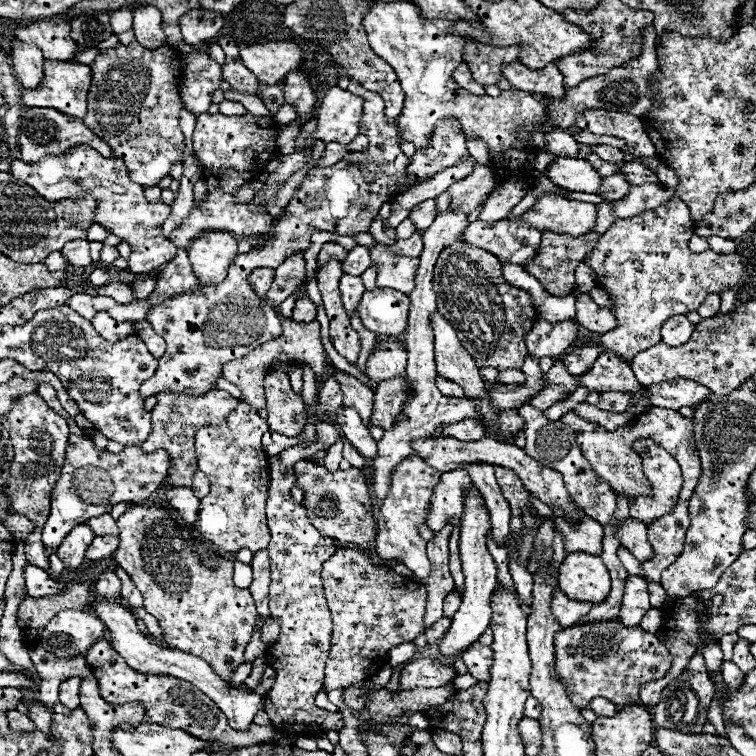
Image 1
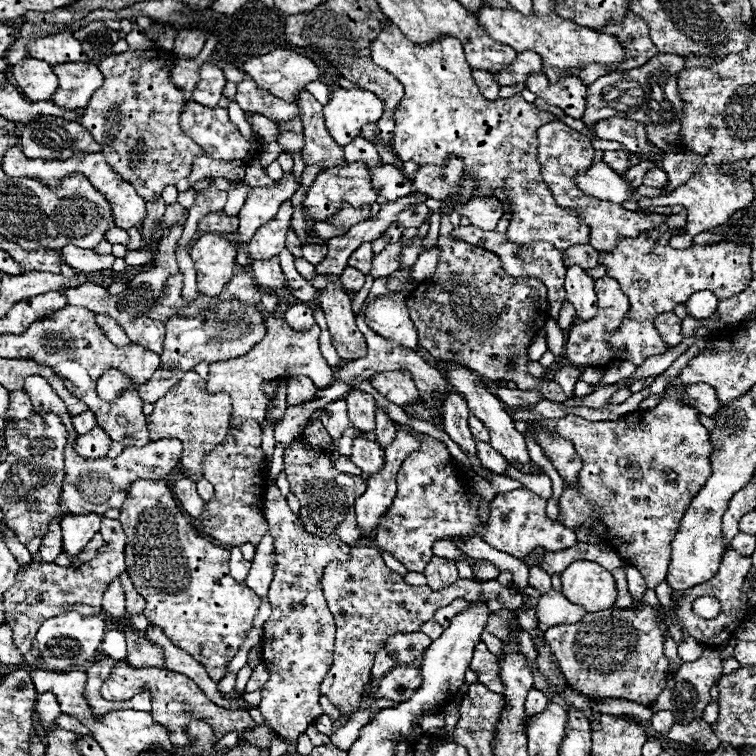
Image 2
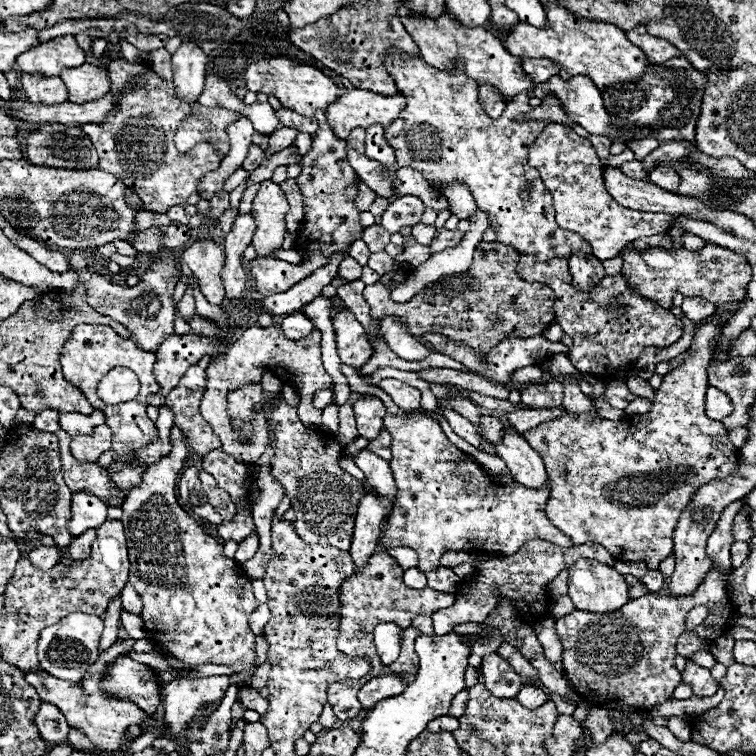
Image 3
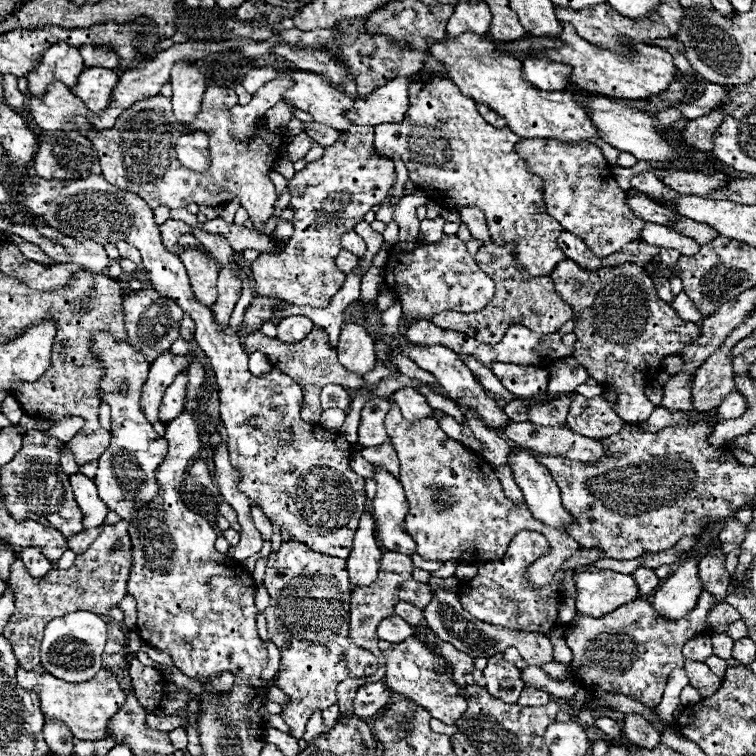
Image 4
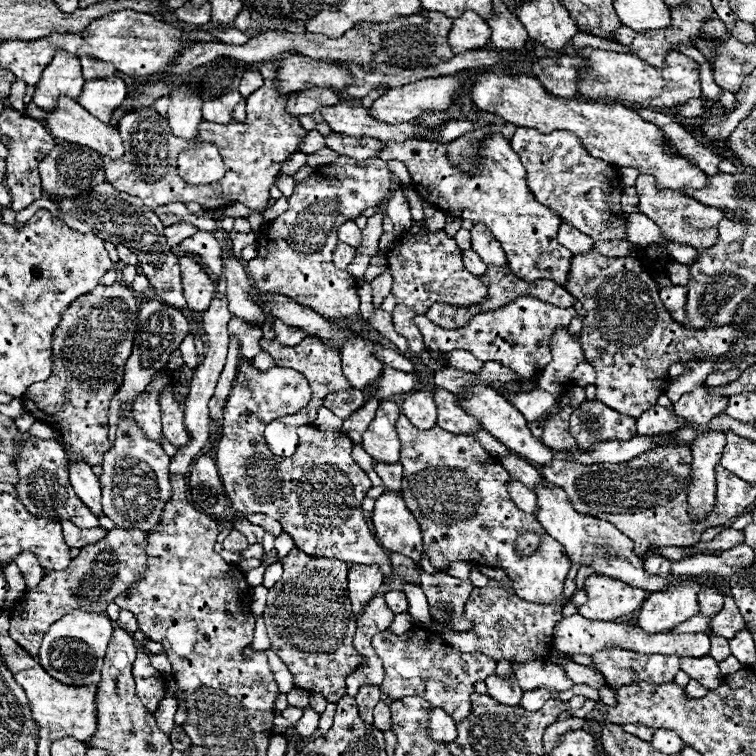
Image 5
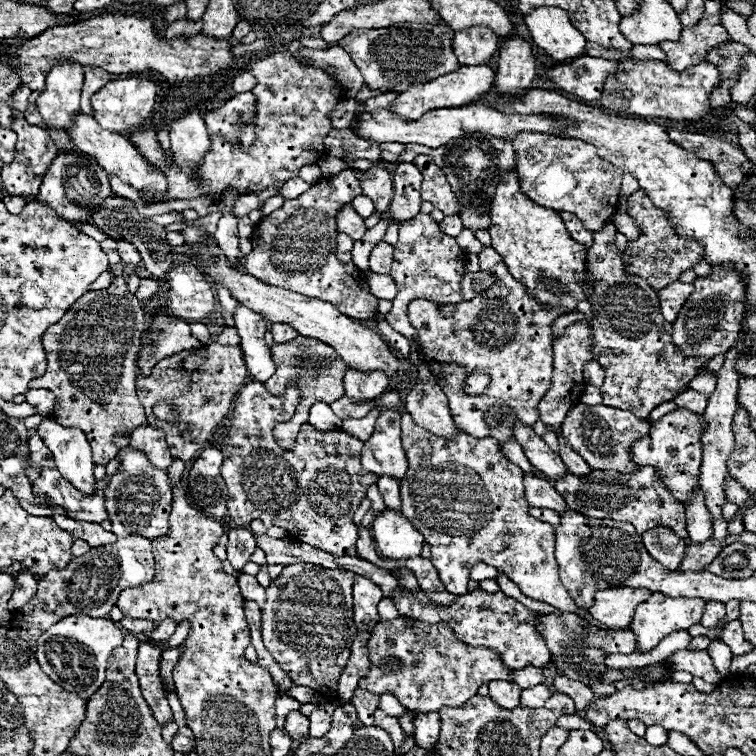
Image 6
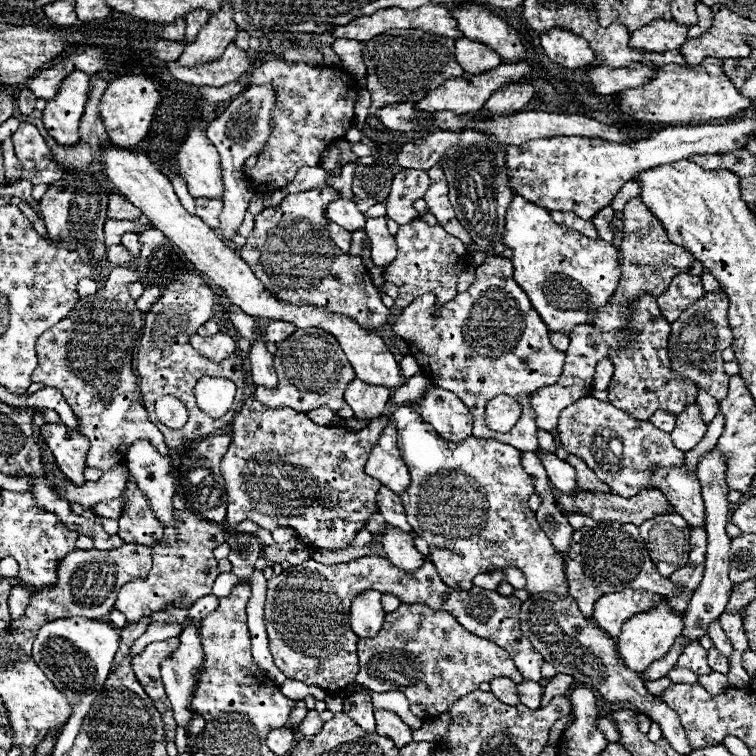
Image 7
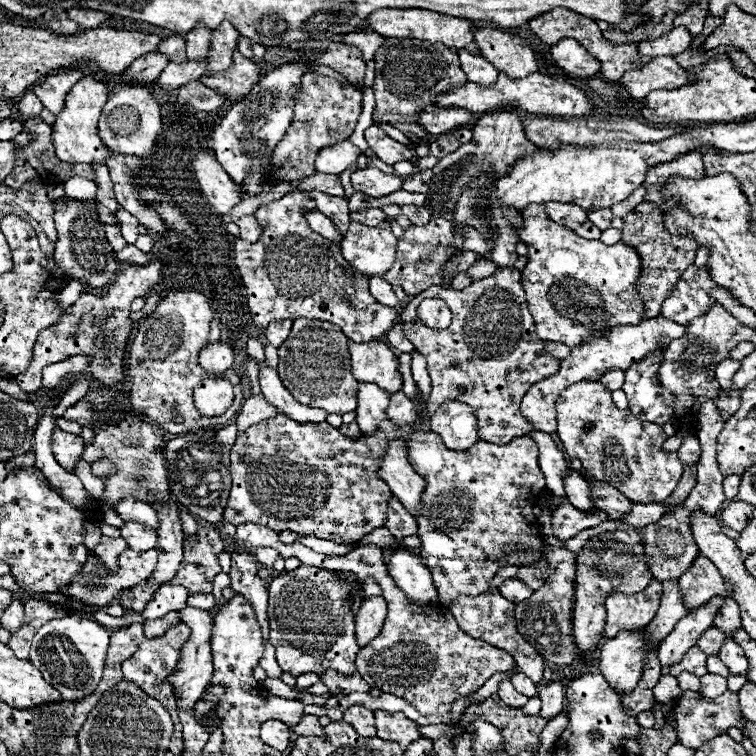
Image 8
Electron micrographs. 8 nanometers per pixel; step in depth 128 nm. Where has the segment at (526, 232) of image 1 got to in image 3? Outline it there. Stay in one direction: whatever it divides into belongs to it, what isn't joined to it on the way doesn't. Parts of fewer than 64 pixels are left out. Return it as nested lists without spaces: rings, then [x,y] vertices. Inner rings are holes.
[[[445,228],[438,229],[438,232],[430,245],[431,253],[440,252],[446,248],[454,248],[462,240],[463,233],[460,231],[450,231]],[[521,254],[516,271],[522,280],[538,280],[554,290],[556,322],[566,334],[572,336],[574,344],[570,346],[568,358],[580,372],[614,376],[622,366],[634,366],[644,348],[666,348],[682,336],[682,322],[670,310],[664,310],[658,304],[630,292],[620,274],[604,276],[590,294],[582,294],[570,286],[572,278],[568,272],[568,260],[554,258],[540,262],[532,256]]]

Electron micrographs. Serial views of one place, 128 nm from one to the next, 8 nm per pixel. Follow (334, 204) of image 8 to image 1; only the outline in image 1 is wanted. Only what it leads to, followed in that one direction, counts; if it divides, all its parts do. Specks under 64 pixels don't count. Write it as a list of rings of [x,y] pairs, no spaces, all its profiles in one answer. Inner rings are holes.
[[[354,246],[346,260],[342,262],[342,270],[344,274],[350,276],[360,276],[366,268],[370,268],[370,248],[368,246]]]

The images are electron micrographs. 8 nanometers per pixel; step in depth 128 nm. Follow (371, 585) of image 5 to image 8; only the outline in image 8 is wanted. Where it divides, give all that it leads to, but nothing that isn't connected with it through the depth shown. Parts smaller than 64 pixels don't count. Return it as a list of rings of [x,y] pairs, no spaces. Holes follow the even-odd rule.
[[[382,596],[364,598],[356,614],[356,640],[358,644],[368,644],[374,640],[386,620],[386,600]]]

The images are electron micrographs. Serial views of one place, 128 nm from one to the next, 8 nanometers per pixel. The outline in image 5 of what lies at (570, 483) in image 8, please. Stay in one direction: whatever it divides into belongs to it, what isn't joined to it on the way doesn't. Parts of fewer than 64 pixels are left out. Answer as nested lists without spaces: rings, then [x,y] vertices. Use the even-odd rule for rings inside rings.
[[[474,384],[474,386],[470,386],[468,390],[472,392],[470,398],[456,396],[456,400],[458,400],[458,404],[460,404],[470,416],[474,416],[474,418],[482,424],[484,430],[488,430],[494,438],[498,438],[502,444],[506,444],[512,452],[518,452],[518,456],[522,456],[522,458],[534,460],[536,464],[546,464],[546,462],[552,460],[550,450],[548,450],[538,438],[534,438],[534,436],[530,434],[524,416],[522,416],[514,406],[506,404],[506,400],[504,400],[498,392],[494,392],[490,386],[484,386],[484,384]]]

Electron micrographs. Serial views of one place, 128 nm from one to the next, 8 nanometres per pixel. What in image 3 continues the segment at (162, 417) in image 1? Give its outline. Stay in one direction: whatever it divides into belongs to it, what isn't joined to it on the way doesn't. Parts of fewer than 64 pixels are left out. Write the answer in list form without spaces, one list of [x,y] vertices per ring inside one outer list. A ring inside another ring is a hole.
[[[190,366],[182,376],[180,384],[172,388],[172,392],[166,396],[164,402],[164,406],[168,406],[174,412],[174,424],[182,428],[180,432],[184,434],[188,448],[198,458],[204,458],[210,450],[222,446],[212,426],[202,418],[198,410],[204,386],[206,386],[204,370],[200,366]]]

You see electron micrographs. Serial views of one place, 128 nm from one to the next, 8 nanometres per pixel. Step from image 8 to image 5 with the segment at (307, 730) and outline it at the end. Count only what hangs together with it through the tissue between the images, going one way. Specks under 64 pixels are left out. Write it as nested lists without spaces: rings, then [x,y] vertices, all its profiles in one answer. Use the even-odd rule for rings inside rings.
[[[328,704],[326,712],[324,712],[324,714],[322,714],[322,718],[320,718],[320,724],[318,724],[318,730],[316,730],[316,734],[324,734],[324,732],[328,732],[328,730],[332,728],[334,710],[336,710],[336,704]]]

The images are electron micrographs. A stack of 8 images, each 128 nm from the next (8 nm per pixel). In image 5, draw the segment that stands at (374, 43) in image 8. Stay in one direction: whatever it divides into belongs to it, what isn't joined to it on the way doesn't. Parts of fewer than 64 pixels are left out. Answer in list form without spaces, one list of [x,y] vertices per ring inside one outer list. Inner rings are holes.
[[[290,54],[280,62],[276,74],[276,86],[284,92],[300,92],[312,86],[324,86],[332,90],[344,90],[352,76],[338,66],[338,62],[316,62],[302,54]]]

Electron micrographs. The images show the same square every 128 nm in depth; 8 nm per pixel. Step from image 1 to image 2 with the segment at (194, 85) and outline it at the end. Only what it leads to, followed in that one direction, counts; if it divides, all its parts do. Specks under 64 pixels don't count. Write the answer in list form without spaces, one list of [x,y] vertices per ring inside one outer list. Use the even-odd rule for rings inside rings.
[[[202,64],[198,68],[198,76],[200,76],[200,80],[194,88],[192,100],[206,108],[214,108],[218,104],[218,100],[222,98],[222,88],[226,84],[224,72],[214,64]]]

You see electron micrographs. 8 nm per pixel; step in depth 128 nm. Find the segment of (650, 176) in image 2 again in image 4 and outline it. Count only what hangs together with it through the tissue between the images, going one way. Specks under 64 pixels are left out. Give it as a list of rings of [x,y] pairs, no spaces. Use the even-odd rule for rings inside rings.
[[[674,172],[674,174],[668,174],[660,180],[678,194],[694,192],[694,196],[708,196],[710,190],[716,190],[716,188],[726,184],[724,178],[726,178],[724,174],[708,178],[708,176],[698,174],[698,172]]]

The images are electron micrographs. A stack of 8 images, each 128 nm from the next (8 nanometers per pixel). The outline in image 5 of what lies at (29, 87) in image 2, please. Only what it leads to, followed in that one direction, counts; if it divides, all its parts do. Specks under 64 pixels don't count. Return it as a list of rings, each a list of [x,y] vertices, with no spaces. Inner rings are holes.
[[[60,96],[58,106],[54,110],[46,110],[42,122],[54,138],[94,148],[96,152],[106,154],[110,158],[124,156],[124,146],[118,136],[118,130],[100,122],[70,96]]]

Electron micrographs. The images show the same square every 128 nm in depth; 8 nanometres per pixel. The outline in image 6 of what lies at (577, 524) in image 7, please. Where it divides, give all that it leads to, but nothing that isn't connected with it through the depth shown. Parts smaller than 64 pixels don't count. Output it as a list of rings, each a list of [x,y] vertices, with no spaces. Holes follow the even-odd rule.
[[[524,474],[524,486],[526,486],[526,500],[530,506],[552,508],[556,512],[562,512],[566,508],[562,496],[558,496],[558,492],[548,480],[536,474]]]

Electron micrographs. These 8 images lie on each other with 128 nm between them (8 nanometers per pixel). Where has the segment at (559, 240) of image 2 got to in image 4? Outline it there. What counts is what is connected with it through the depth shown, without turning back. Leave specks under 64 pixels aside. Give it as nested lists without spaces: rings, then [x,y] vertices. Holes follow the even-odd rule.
[[[416,74],[414,78],[416,82],[410,84],[410,108],[404,120],[398,124],[380,124],[374,128],[376,150],[384,154],[398,154],[408,168],[408,176],[420,186],[428,200],[440,204],[442,208],[458,210],[462,206],[474,204],[484,212],[490,236],[496,244],[516,244],[514,256],[518,262],[522,262],[524,270],[530,276],[548,276],[558,262],[566,260],[556,242],[562,234],[562,226],[554,222],[546,210],[542,180],[538,180],[538,176],[514,148],[522,138],[508,126],[494,128],[488,124],[478,114],[476,102],[468,96],[462,96],[448,78],[440,74]]]

